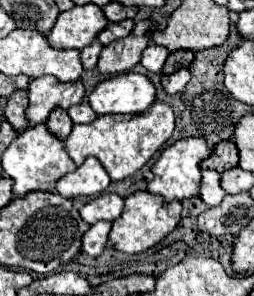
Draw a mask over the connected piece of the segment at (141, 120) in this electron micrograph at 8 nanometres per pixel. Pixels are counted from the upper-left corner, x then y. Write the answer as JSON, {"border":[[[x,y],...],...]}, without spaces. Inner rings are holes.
{"border":[[[156,100],[146,112],[136,116],[108,114],[108,116],[98,116],[90,124],[74,124],[64,146],[70,158],[76,162],[76,166],[80,166],[86,160],[86,156],[96,156],[106,168],[108,176],[116,182],[140,170],[160,150],[160,146],[172,136],[172,132],[174,132],[174,112],[168,104]]]}

